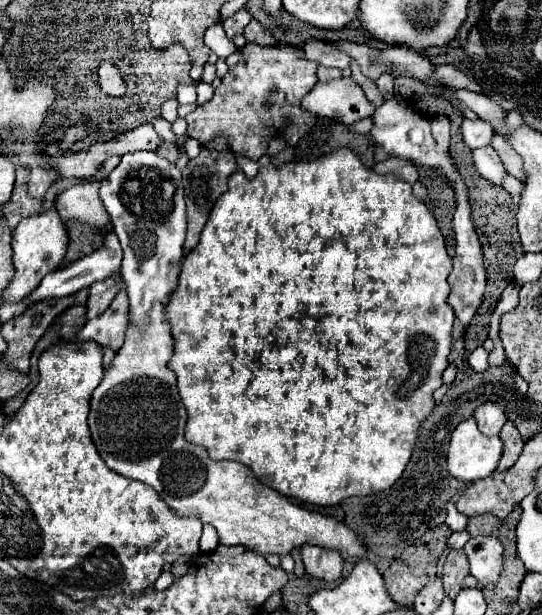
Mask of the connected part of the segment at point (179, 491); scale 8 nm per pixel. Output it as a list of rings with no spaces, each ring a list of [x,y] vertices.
[[[155,303],[151,309],[151,325],[145,331],[137,331],[135,327],[127,329],[125,343],[117,351],[113,363],[105,371],[103,381],[91,395],[91,413],[89,413],[89,429],[93,443],[107,463],[109,469],[117,471],[123,477],[143,481],[151,485],[161,499],[169,503],[179,515],[199,515],[203,523],[211,523],[217,533],[219,541],[225,545],[245,545],[247,549],[253,549],[255,553],[269,555],[269,553],[291,553],[293,547],[301,547],[303,543],[309,545],[321,545],[329,549],[337,549],[341,553],[347,553],[351,557],[363,557],[365,549],[359,541],[357,533],[345,527],[343,523],[335,521],[333,517],[321,515],[317,511],[307,511],[299,505],[293,505],[287,497],[273,491],[271,487],[261,485],[249,467],[237,461],[213,461],[205,447],[193,445],[185,439],[183,429],[187,421],[185,405],[177,391],[175,375],[169,371],[167,363],[173,355],[173,337],[171,327],[165,321],[165,309]]]

